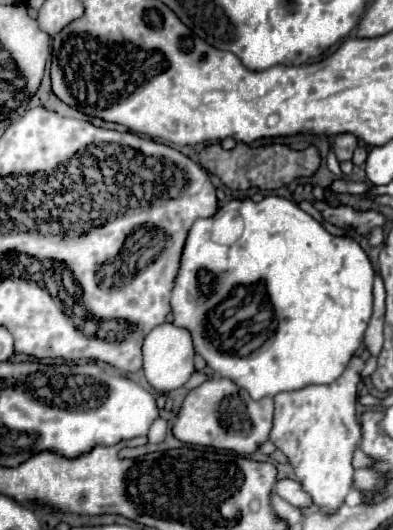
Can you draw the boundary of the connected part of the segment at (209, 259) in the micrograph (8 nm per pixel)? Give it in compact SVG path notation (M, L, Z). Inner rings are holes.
M266 196L260 202L252 200L232 200L218 214L234 214L236 222L242 222L242 234L234 242L216 240L216 220L196 220L192 230L188 232L182 266L176 276L176 286L172 290L172 312L174 324L188 328L194 338L194 350L200 354L206 364L214 370L216 376L232 380L236 386L248 390L252 398L276 396L286 390L300 390L308 384L330 384L334 382L346 368L348 360L354 356L358 346L362 344L364 330L372 316L372 282L374 270L354 238L334 236L326 232L326 228L314 220L308 212L304 212L296 202L290 202L282 196ZM206 270L214 276L212 292L202 294L198 272ZM252 282L260 282L266 288L268 302L272 302L272 310L276 310L276 338L272 338L272 346L268 350L260 350L260 354L248 354L248 358L240 358L238 354L224 354L208 342L206 336L206 318L212 306L220 302L220 298L228 298L228 294L236 286L252 286Z

